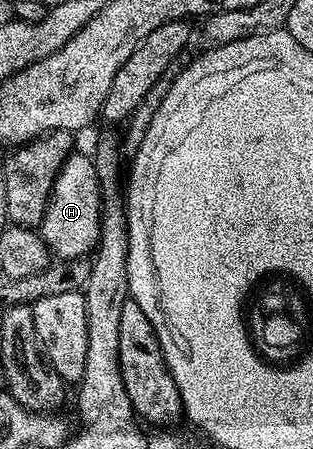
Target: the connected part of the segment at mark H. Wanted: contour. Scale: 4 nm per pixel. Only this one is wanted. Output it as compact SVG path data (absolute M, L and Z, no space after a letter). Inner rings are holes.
M73 152L59 170L37 233L43 245L56 259L87 258L99 244L101 199L94 161L79 152Z

